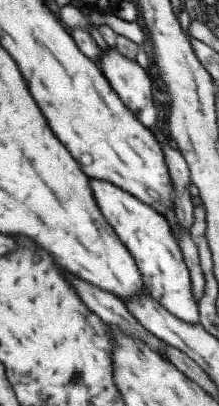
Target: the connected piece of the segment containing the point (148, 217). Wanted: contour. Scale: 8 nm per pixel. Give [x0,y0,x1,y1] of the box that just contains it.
[91,178,199,324]

